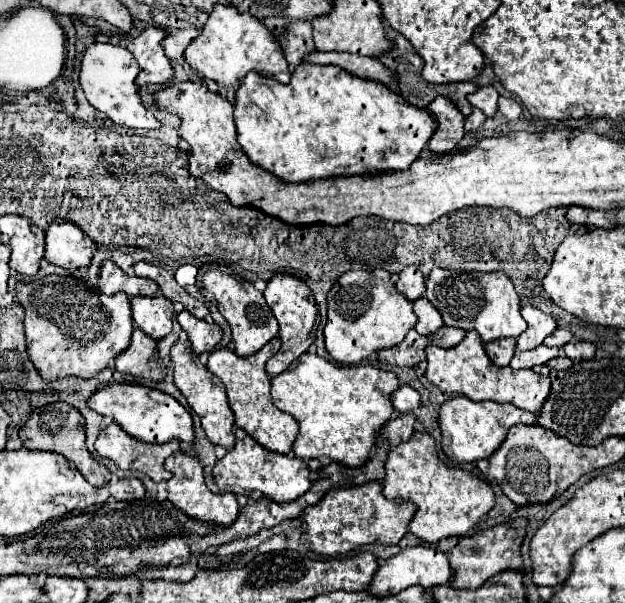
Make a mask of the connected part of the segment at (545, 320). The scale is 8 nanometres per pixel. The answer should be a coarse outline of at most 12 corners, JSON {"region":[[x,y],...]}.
{"region":[[523,306],[529,328],[517,338],[519,350],[533,350],[557,328],[549,314]]}

